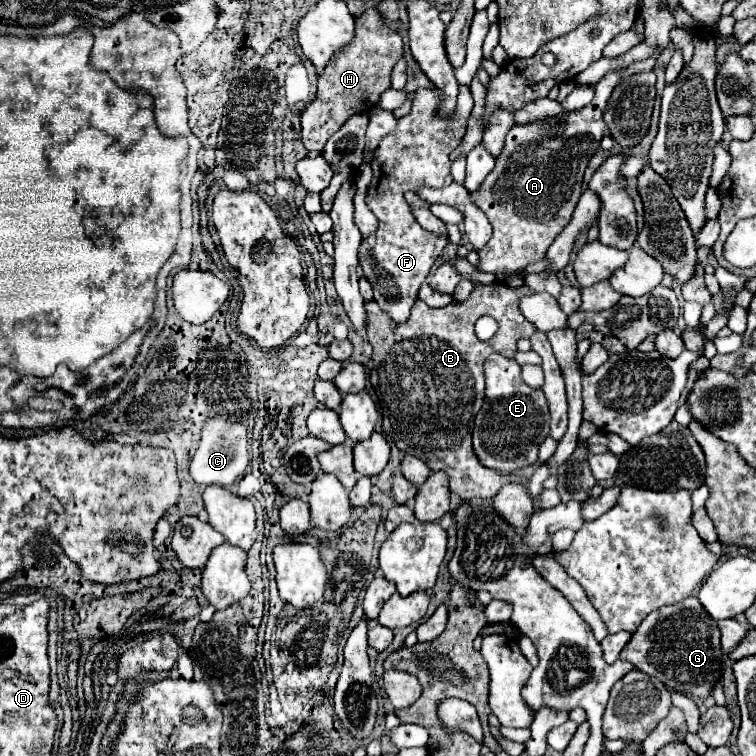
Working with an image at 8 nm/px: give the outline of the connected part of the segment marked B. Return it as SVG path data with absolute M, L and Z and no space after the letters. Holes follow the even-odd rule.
M472 280L474 290L468 300L464 302L450 302L444 308L430 308L422 300L416 300L412 314L408 322L404 324L376 324L376 302L366 302L366 334L374 348L372 356L372 370L370 370L370 382L374 386L374 392L378 396L380 408L382 408L382 420L384 420L384 434L390 442L398 446L398 450L412 454L428 464L432 472L446 472L450 480L450 492L460 496L462 500L470 498L494 498L496 492L510 482L510 476L504 476L496 470L488 470L482 466L472 450L472 418L478 414L482 400L484 400L484 360L492 352L497 352L507 358L514 358L516 354L516 342L520 338L530 338L537 328L524 318L518 304L520 298L532 296L534 290L524 284L520 288L510 288L502 282L494 284L482 284L478 280ZM480 316L492 316L498 322L498 330L494 338L482 342L474 334L474 324Z

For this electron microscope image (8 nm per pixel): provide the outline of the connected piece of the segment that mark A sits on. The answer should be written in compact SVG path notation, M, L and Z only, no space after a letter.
M624 68L612 70L600 82L596 82L594 100L580 110L568 112L566 116L560 116L558 120L542 120L542 122L524 124L524 126L512 126L512 130L506 136L504 150L496 158L494 170L482 182L480 192L476 192L472 196L476 206L488 216L488 220L494 228L492 238L478 252L480 262L476 264L476 268L480 272L520 274L528 264L544 258L548 246L556 240L556 236L564 230L564 226L572 218L576 202L582 194L582 176L584 176L586 164L592 158L592 154L600 148L600 140L606 134L602 110L604 110L610 94L612 94L612 88L618 84L618 80L624 76L624 72L626 72Z

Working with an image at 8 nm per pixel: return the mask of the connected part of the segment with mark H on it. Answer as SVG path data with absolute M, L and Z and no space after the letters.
M376 8L364 10L356 18L356 36L350 44L340 48L336 56L326 64L318 74L318 92L316 98L304 106L302 122L302 140L310 156L322 152L328 138L352 116L370 112L380 94L390 88L390 72L396 60L402 56L402 38L396 34L380 16Z

